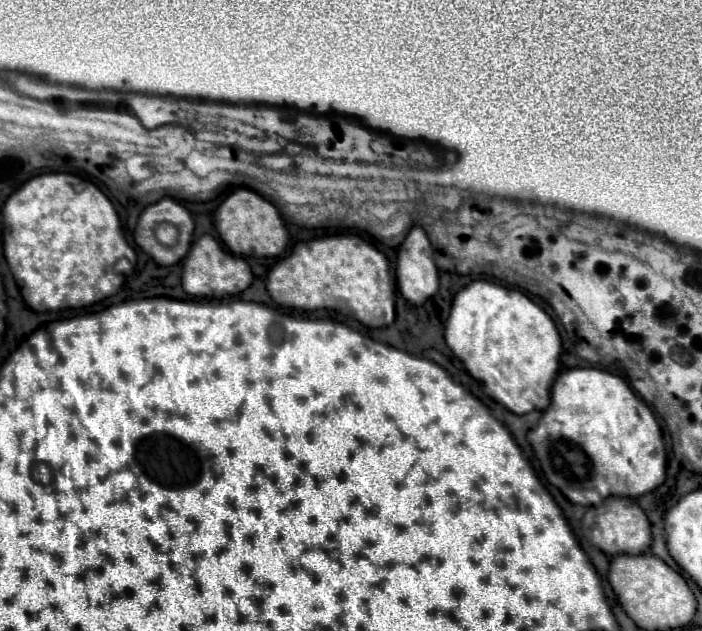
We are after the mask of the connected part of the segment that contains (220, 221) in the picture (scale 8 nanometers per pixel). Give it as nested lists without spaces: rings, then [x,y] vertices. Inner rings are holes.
[[[238,188],[216,210],[216,230],[224,244],[240,256],[280,256],[288,242],[288,232],[278,210],[260,194]]]

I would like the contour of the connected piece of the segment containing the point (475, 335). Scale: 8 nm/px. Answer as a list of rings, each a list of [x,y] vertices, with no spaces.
[[[474,280],[456,294],[444,338],[472,378],[484,384],[484,392],[510,412],[528,414],[550,404],[550,386],[560,362],[560,334],[552,318],[520,290]]]

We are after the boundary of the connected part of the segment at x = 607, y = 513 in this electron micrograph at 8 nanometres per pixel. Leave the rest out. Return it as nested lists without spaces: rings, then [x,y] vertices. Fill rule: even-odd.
[[[608,496],[600,506],[592,506],[582,518],[582,532],[590,544],[606,554],[644,554],[652,544],[650,520],[634,498]]]

